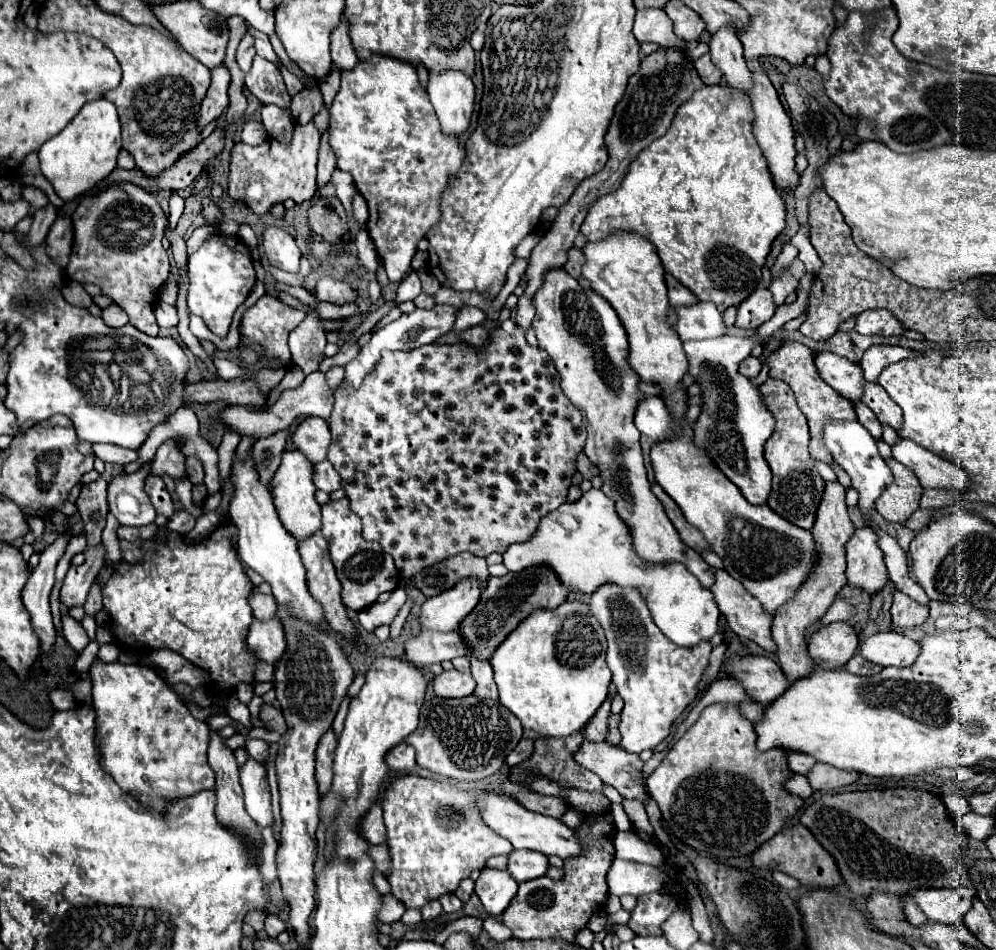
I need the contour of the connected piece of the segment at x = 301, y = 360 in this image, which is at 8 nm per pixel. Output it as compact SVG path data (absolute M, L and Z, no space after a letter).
M313 310L299 328L289 334L289 348L293 354L293 362L309 376L319 370L321 360L325 358L325 330L319 324L319 314Z

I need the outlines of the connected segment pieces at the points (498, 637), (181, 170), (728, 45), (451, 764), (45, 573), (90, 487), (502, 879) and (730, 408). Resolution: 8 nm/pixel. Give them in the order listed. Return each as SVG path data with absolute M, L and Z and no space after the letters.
M545 564L541 566L529 566L523 572L509 572L505 576L489 578L487 590L481 592L481 600L475 606L475 610L463 620L461 634L467 640L467 644L473 650L473 656L479 660L489 660L495 648L513 632L519 622L523 622L533 610L553 610L567 602L569 588L563 586L559 576Z
M217 128L195 150L187 152L185 158L177 160L177 164L173 168L165 170L165 174L161 178L157 178L157 180L151 180L151 178L143 176L143 172L137 170L137 168L135 170L115 168L109 178L111 180L119 178L121 182L123 180L135 182L135 184L139 184L139 186L143 186L147 190L153 190L153 192L155 190L173 190L173 192L177 192L177 190L183 190L187 186L191 186L197 180L197 176L203 172L207 162L221 154L223 146L225 146L225 130Z
M723 26L711 34L709 46L709 54L723 72L727 84L747 92L747 86L751 86L751 72L745 64L743 46L735 34L735 26Z
M473 694L465 698L431 696L421 706L417 730L405 742L417 750L417 764L421 768L459 782L475 782L501 772L505 758L521 736L521 722L499 700L483 700Z
M61 536L57 538L39 558L37 568L31 572L21 598L23 604L31 616L31 624L35 634L39 636L39 644L41 644L41 654L51 654L55 648L55 628L53 628L53 620L51 620L51 608L49 608L49 594L51 588L55 584L55 566L59 562L59 558L65 552L69 538Z
M103 478L85 484L77 498L77 508L83 520L87 546L95 548L101 544L101 532L107 520L107 482Z
M483 868L475 882L475 892L485 910L493 916L499 916L517 894L517 882L505 870Z
M805 274L799 280L797 300L793 304L783 304L775 310L775 316L759 326L759 330L749 338L719 336L711 340L691 340L683 342L683 350L689 362L689 374L701 388L701 414L693 424L693 442L707 452L711 462L741 490L741 494L751 504L765 504L771 492L771 470L763 458L763 444L773 434L775 416L767 410L759 386L749 378L739 374L739 364L751 356L755 344L765 344L787 320L797 318L807 308L807 298L811 292L813 274Z

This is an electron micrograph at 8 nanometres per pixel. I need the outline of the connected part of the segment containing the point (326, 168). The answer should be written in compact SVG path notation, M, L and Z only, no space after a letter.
M327 130L321 136L321 146L319 146L319 164L317 164L317 184L323 186L331 180L331 172L335 170L335 152L329 146L329 134Z

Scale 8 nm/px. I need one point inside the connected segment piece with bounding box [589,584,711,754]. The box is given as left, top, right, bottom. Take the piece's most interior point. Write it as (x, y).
(657, 680)

